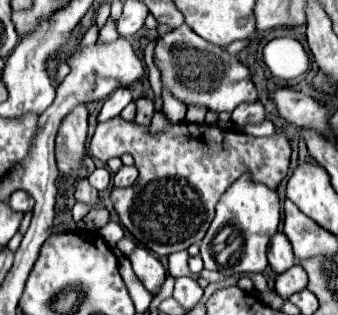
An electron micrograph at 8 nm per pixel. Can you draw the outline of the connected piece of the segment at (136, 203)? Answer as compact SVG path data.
M121 116L111 118L103 124L97 124L93 134L89 154L99 160L109 160L115 156L131 154L135 158L135 166L139 170L139 178L131 188L113 188L111 200L119 214L121 224L135 236L135 240L147 246L157 256L169 256L179 250L187 250L191 244L201 242L215 214L215 204L223 196L223 192L243 174L249 174L253 182L261 182L267 188L277 188L279 182L287 176L291 142L283 132L275 132L269 138L255 138L241 130L225 130L219 126L207 124L185 124L167 120L165 130L153 134L149 126L121 120Z

